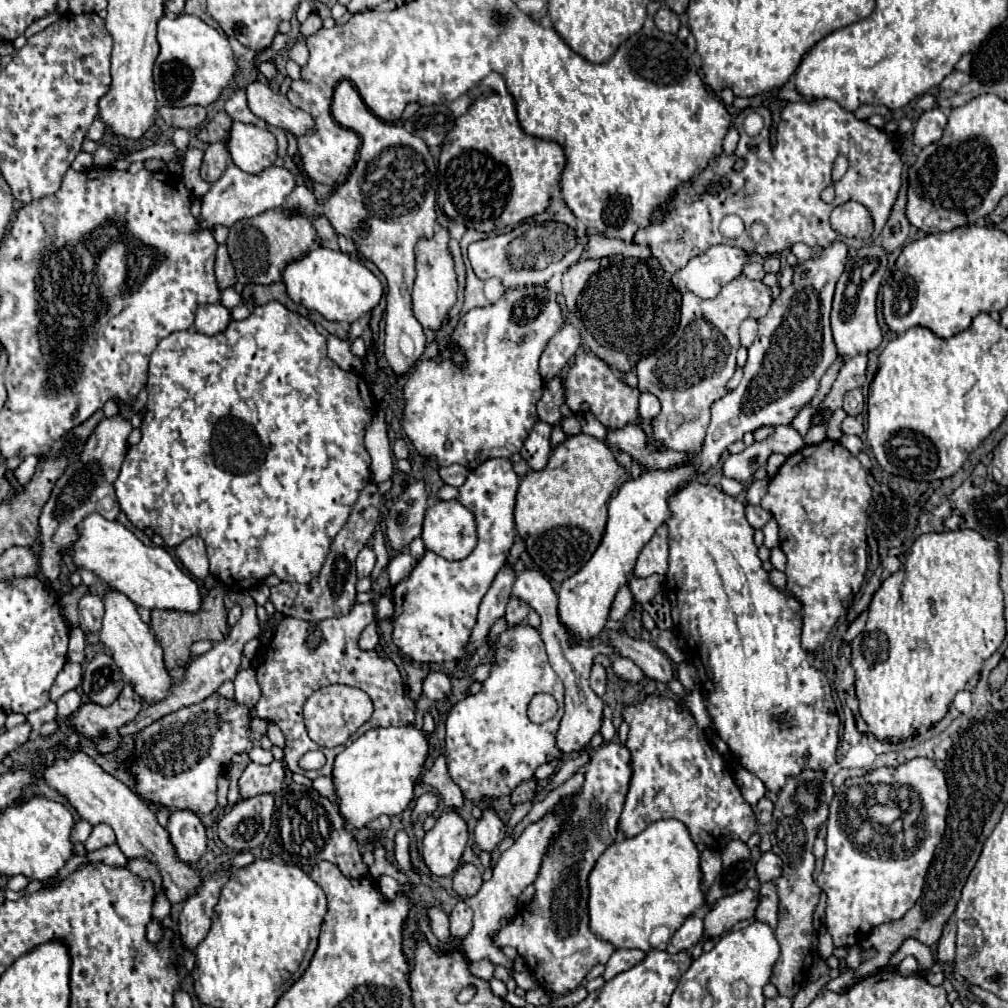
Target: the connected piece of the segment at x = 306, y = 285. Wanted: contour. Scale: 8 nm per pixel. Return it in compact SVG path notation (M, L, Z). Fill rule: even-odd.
M313 246L303 258L289 262L283 270L283 284L293 302L323 314L327 320L347 324L355 322L365 312L371 312L383 296L381 280L365 264L345 252L323 246Z

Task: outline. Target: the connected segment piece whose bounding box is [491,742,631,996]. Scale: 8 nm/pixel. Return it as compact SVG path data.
M605 742L595 750L593 758L581 768L585 774L583 788L563 800L575 802L569 828L551 844L543 858L539 876L535 880L535 896L521 918L509 920L501 930L495 932L491 942L497 948L513 946L527 962L531 974L537 978L541 988L549 994L569 994L575 990L595 964L605 964L613 946L597 938L589 930L587 918L587 874L595 866L595 858L603 854L611 842L615 842L619 816L625 804L625 796L631 780L631 752L627 746L617 742Z

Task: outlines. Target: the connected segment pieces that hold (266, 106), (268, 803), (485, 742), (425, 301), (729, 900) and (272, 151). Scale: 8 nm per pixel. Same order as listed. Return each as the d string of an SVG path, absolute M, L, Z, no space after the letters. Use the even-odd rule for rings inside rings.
M259 80L247 84L245 92L247 92L249 110L257 118L265 120L271 126L289 130L293 136L311 134L315 126L313 118L305 110L291 106L291 102L287 102L283 94L275 94L267 84Z
M257 794L233 804L233 808L219 820L217 836L227 848L237 852L253 850L263 844L267 830L271 828L271 816L273 796Z
M517 624L507 628L493 648L495 660L483 690L459 700L445 722L447 770L471 802L509 796L517 784L531 780L541 764L561 758L555 734L563 716L563 682L547 662L539 632L533 626ZM539 692L551 694L559 704L559 712L545 724L533 724L527 718L527 704Z
M437 228L431 240L419 240L417 244L417 278L413 286L413 312L423 328L439 332L445 324L449 310L457 302L457 274L453 266L453 258L447 250L449 232L445 228Z
M741 890L739 894L721 898L705 916L705 938L721 936L731 930L733 924L745 918L753 918L759 906L759 890Z
M233 122L227 138L227 150L235 166L249 174L265 170L277 160L277 140L267 128Z

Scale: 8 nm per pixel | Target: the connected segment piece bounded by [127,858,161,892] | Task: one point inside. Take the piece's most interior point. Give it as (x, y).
(142, 866)

